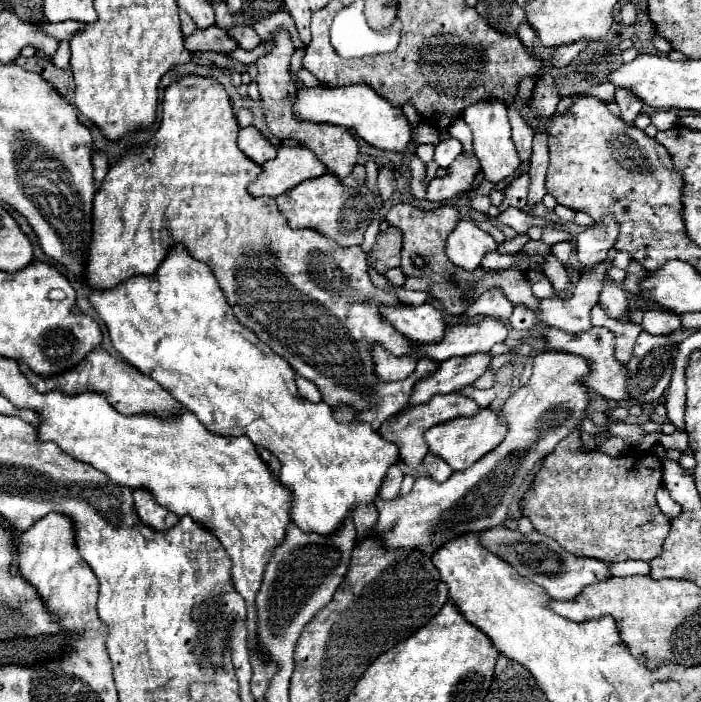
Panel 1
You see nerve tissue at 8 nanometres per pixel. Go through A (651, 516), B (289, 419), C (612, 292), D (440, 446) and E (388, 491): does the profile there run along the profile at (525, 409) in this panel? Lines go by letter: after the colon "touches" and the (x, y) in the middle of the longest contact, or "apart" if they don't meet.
A: touches (557, 444)
B: touches (377, 518)
C: apart
D: touches (493, 448)
E: touches (387, 499)

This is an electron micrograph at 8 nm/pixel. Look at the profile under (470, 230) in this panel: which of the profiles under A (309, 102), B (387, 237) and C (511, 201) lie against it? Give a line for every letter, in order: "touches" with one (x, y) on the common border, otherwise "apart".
A: apart
B: apart
C: apart

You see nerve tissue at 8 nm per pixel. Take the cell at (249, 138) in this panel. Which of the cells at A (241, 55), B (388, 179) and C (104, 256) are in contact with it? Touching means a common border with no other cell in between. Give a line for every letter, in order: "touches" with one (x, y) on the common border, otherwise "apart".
A: apart
B: apart
C: touches (243, 152)

